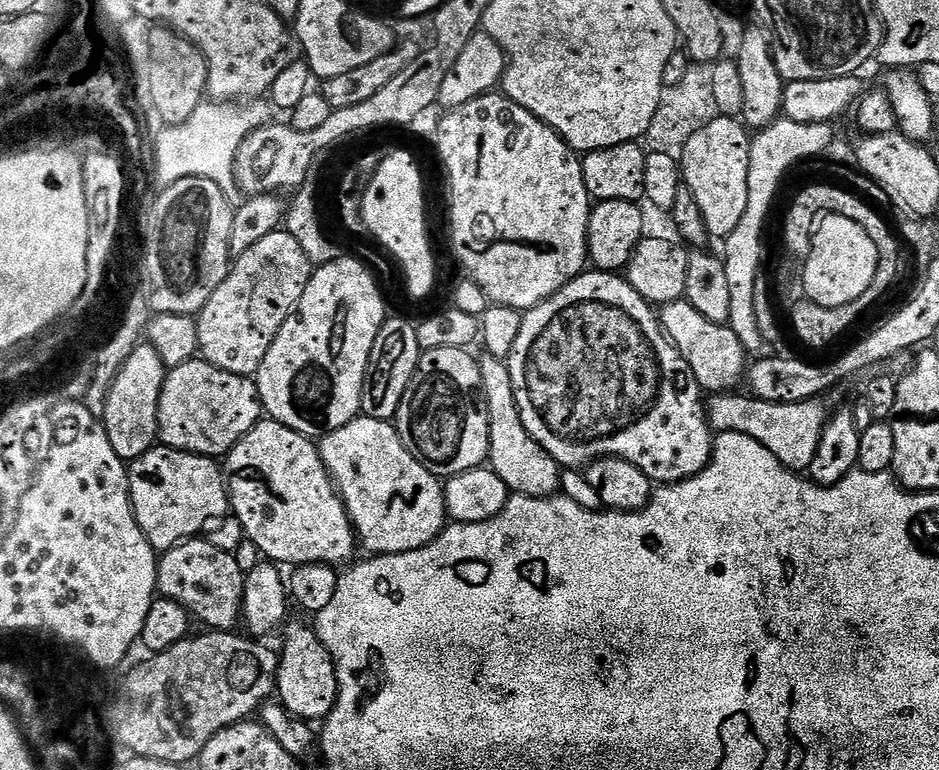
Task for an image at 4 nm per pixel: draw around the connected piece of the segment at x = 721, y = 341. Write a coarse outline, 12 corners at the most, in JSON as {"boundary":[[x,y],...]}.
{"boundary":[[687,299],[658,312],[705,393],[732,392],[746,353],[728,324]]}

